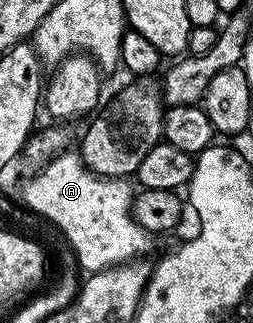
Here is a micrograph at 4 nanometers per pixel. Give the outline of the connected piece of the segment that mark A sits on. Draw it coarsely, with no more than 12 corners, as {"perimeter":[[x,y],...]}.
{"perimeter":[[62,153],[23,187],[82,270],[145,255],[130,180]]}

